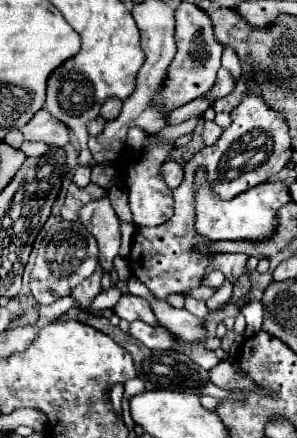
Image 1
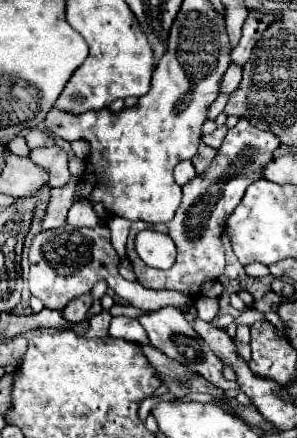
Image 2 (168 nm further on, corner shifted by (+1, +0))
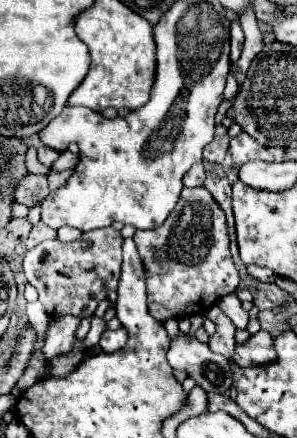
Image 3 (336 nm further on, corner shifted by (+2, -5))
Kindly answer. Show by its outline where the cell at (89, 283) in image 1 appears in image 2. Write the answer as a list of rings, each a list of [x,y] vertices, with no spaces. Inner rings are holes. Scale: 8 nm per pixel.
[[[81,295],[81,297],[73,299],[73,303],[69,303],[69,307],[65,307],[63,317],[65,317],[69,323],[81,323],[81,321],[87,317],[87,313],[89,313],[91,303],[93,303],[91,295]]]

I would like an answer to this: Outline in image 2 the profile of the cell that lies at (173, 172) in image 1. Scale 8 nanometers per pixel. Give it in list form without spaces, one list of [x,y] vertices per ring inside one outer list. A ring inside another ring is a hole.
[[[181,161],[181,163],[175,167],[175,181],[177,181],[179,185],[185,185],[185,183],[191,181],[195,175],[197,175],[197,173],[195,173],[195,167],[193,167],[191,161]]]

